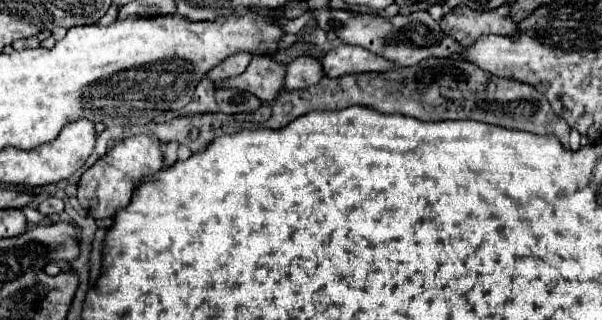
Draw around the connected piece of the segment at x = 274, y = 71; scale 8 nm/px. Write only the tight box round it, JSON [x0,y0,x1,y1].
[217,56,285,100]

